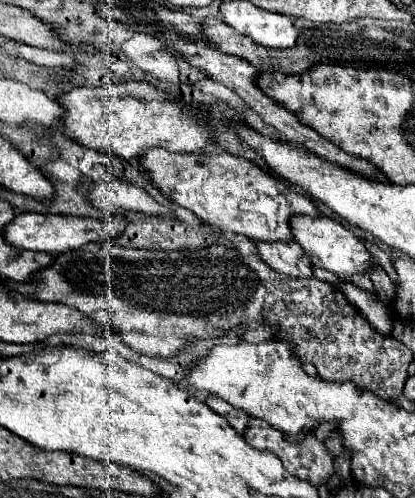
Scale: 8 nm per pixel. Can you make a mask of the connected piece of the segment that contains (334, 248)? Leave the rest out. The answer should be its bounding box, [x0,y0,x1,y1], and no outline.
[291,215,375,277]

